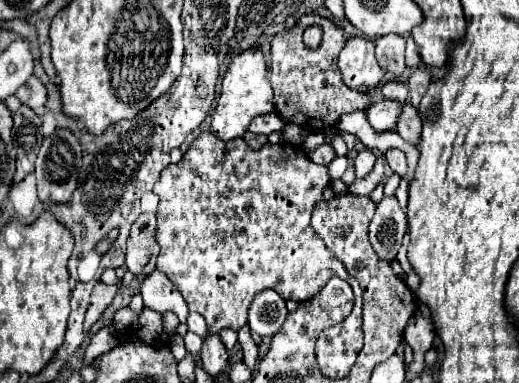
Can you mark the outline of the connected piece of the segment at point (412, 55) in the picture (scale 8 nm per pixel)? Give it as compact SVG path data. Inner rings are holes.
M408 37L406 41L408 41L408 45L406 45L406 65L408 65L410 69L416 69L416 67L422 65L422 57L420 57L420 53L418 53L418 47L416 47L414 39Z

